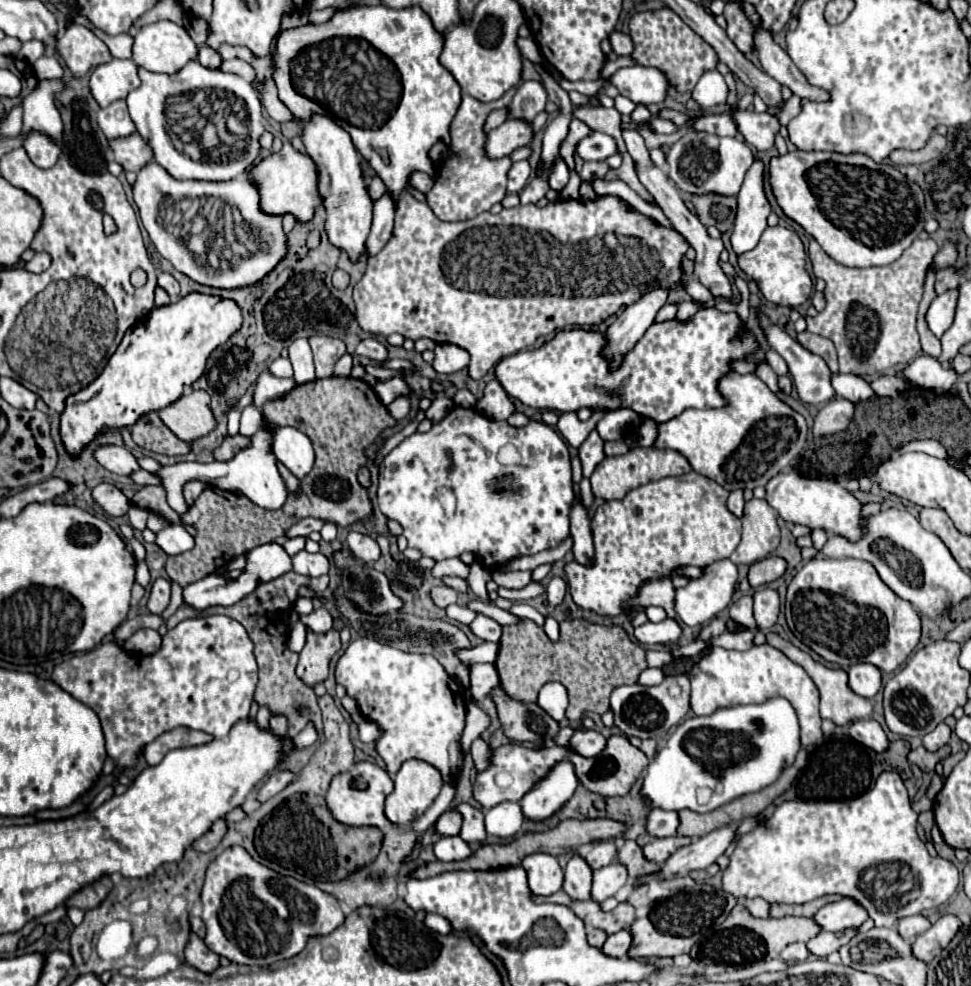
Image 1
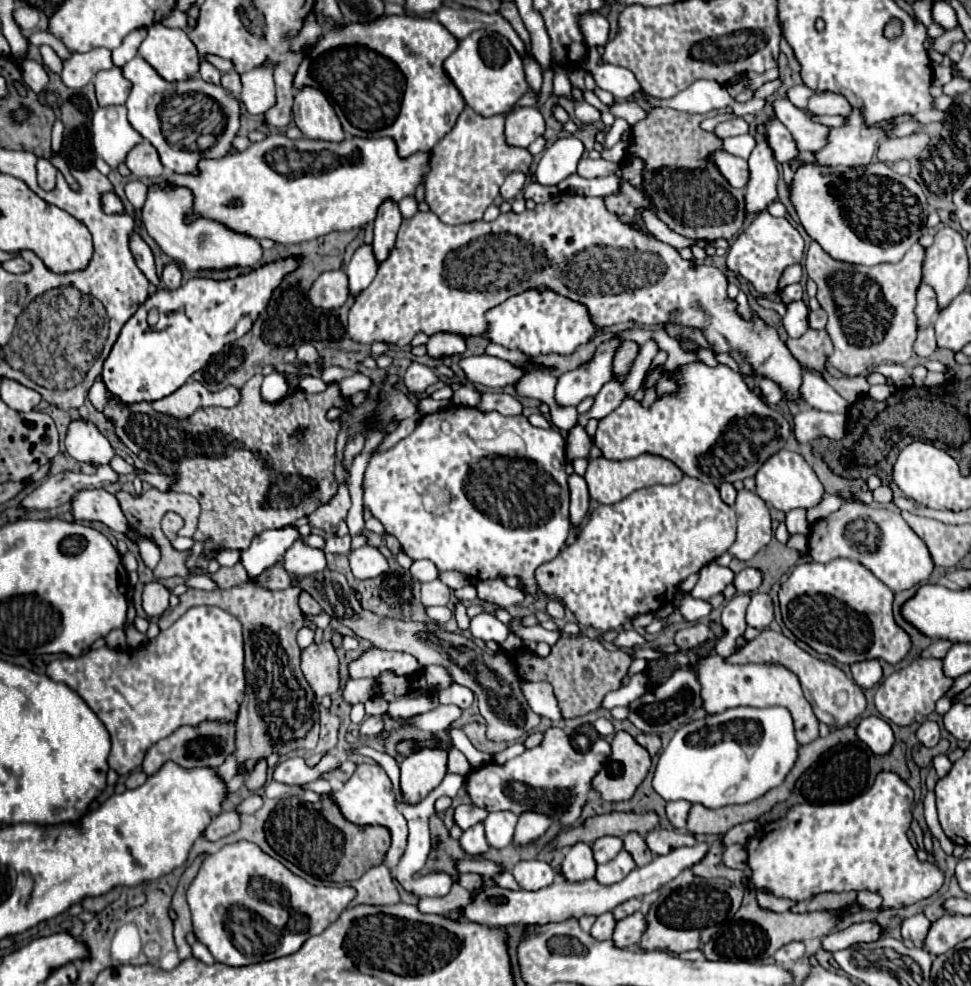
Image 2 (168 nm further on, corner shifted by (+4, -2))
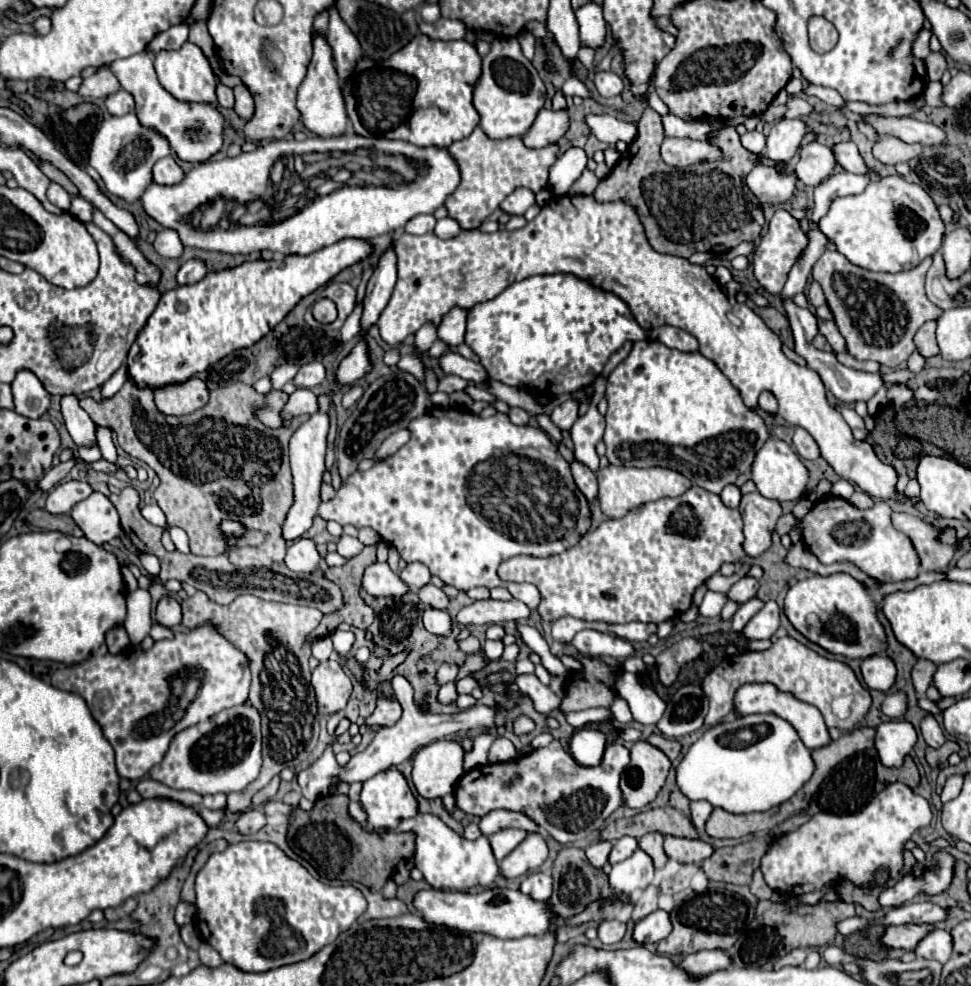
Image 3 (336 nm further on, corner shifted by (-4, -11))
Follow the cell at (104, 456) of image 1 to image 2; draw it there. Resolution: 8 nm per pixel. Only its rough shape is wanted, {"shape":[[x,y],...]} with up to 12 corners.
{"shape":[[88,421],[70,423],[66,451],[94,467],[116,457]]}

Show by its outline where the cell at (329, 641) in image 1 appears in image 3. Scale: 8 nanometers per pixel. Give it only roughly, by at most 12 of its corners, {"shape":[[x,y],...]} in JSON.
{"shape":[[332,658],[312,672],[318,712],[344,710],[350,678]]}

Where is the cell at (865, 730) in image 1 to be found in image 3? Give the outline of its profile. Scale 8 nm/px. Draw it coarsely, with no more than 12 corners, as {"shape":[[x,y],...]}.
{"shape":[[910,722],[876,728],[884,766],[902,766],[918,736]]}

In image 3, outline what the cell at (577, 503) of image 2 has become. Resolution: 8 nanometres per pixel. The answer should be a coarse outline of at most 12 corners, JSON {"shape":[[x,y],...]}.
{"shape":[[570,462],[576,486],[592,502],[598,494],[596,474],[582,462]]}

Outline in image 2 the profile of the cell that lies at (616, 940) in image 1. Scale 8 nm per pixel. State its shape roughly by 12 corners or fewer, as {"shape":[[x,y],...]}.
{"shape":[[642,913],[616,923],[612,941],[620,949],[634,947],[646,929]]}

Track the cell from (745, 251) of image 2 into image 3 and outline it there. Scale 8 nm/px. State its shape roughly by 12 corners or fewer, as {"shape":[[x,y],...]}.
{"shape":[[776,210],[752,256],[754,276],[780,294],[808,238]]}

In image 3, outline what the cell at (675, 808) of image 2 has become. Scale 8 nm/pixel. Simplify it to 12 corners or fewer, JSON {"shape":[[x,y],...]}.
{"shape":[[706,800],[692,802],[690,818],[700,832],[704,832],[708,816],[714,806]]}

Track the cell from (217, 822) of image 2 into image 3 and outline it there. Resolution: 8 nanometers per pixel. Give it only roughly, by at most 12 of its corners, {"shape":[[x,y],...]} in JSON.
{"shape":[[258,808],[240,814],[236,826],[244,836],[266,826],[266,814]]}

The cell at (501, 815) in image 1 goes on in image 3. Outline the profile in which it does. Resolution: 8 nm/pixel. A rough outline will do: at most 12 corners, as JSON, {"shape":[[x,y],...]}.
{"shape":[[516,828],[490,836],[494,858],[502,862],[524,838]]}

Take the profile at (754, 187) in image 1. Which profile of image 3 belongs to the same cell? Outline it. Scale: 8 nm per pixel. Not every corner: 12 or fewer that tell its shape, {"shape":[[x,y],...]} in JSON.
{"shape":[[800,118],[778,120],[766,156],[784,162],[806,134]]}

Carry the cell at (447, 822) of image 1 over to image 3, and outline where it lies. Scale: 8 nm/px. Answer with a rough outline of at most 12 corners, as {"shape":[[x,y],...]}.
{"shape":[[494,810],[480,818],[484,836],[506,828],[528,834],[540,832],[538,824],[522,812]]}

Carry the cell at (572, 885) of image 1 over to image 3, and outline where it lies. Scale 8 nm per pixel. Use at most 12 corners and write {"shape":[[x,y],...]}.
{"shape":[[594,842],[586,848],[586,858],[594,868],[608,862],[612,842]]}

